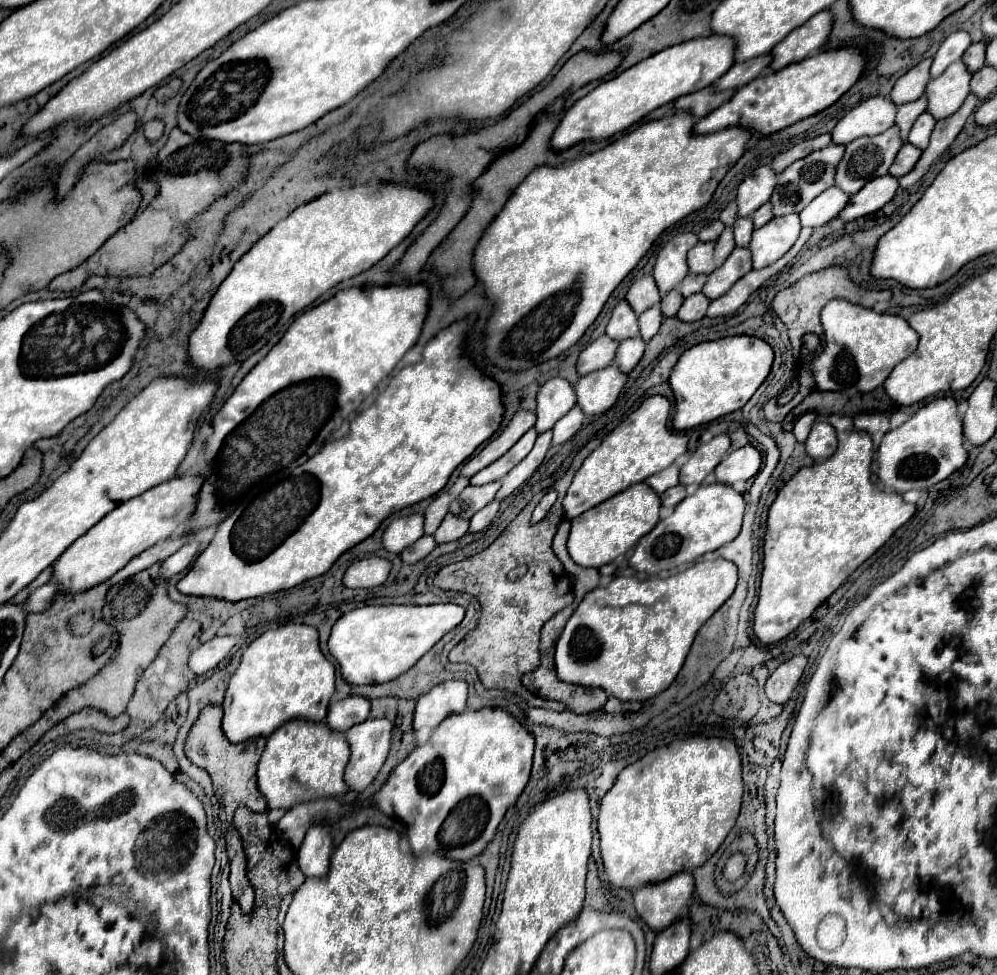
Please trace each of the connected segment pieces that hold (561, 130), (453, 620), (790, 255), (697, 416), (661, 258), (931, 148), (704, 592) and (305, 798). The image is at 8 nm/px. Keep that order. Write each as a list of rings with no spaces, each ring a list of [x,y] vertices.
[[[711,34],[697,40],[687,40],[683,44],[665,48],[619,76],[601,82],[593,92],[577,100],[553,134],[553,150],[567,150],[581,140],[601,140],[609,138],[631,124],[639,122],[651,110],[673,102],[679,96],[703,90],[705,86],[717,82],[735,62],[735,40],[731,36]]]
[[[459,604],[363,606],[343,614],[335,622],[329,638],[329,652],[339,662],[341,674],[349,684],[389,682],[409,670],[463,618],[465,606]]]
[[[803,228],[799,240],[793,244],[793,248],[791,248],[783,258],[779,258],[775,264],[771,264],[771,266],[763,268],[763,270],[751,270],[751,272],[745,274],[741,280],[737,280],[737,284],[733,284],[733,288],[731,288],[725,296],[721,296],[721,298],[717,298],[717,300],[713,300],[713,302],[709,304],[707,316],[709,316],[709,318],[733,316],[733,314],[747,302],[747,298],[749,298],[767,278],[771,278],[773,274],[777,274],[783,266],[787,266],[787,264],[799,254],[799,250],[801,250],[801,248],[805,246],[805,242],[809,240],[811,232],[813,232],[813,228]]]
[[[729,336],[689,348],[679,358],[669,378],[677,402],[673,426],[677,430],[685,430],[741,410],[755,390],[765,382],[773,358],[773,348],[755,336]]]
[[[693,232],[677,234],[673,240],[669,240],[663,250],[657,256],[653,278],[657,282],[657,288],[663,294],[677,288],[677,284],[687,276],[687,252],[697,244],[697,236]]]
[[[969,94],[969,96],[965,98],[963,106],[961,106],[953,116],[949,116],[949,118],[945,118],[945,120],[939,120],[939,122],[935,124],[935,130],[933,130],[933,134],[931,134],[931,142],[929,142],[927,150],[923,150],[923,154],[921,154],[919,162],[915,164],[915,168],[913,168],[907,176],[899,178],[899,188],[909,188],[909,186],[913,186],[913,184],[929,170],[929,166],[933,164],[933,160],[935,160],[941,152],[945,152],[945,150],[951,146],[951,142],[957,138],[957,134],[961,132],[965,120],[971,116],[971,112],[977,108],[977,104],[979,104],[977,96]]]
[[[717,558],[717,560],[703,560],[703,562],[697,562],[693,564],[691,568],[675,574],[675,576],[669,576],[669,578],[647,578],[647,580],[639,580],[635,576],[631,578],[625,578],[625,576],[619,576],[619,578],[613,578],[609,582],[609,586],[597,586],[593,592],[589,592],[581,604],[577,606],[577,610],[573,612],[571,620],[565,624],[565,630],[563,634],[559,636],[557,640],[557,646],[555,646],[555,668],[557,668],[557,676],[561,676],[561,680],[569,682],[569,684],[581,684],[581,686],[589,686],[589,688],[603,688],[609,696],[615,696],[623,702],[629,702],[629,700],[649,700],[653,696],[657,696],[661,690],[669,688],[673,684],[673,680],[677,678],[679,670],[683,668],[685,664],[685,658],[691,650],[691,644],[695,640],[695,634],[699,632],[699,628],[717,612],[717,608],[721,608],[725,604],[725,600],[731,598],[733,590],[735,590],[735,584],[737,584],[737,566],[725,558]]]
[[[289,720],[277,732],[269,734],[257,778],[261,794],[267,798],[269,808],[291,808],[301,802],[309,802],[315,798],[341,796],[347,792],[347,784],[343,782],[343,770],[349,762],[349,742],[343,732],[335,732],[327,726],[327,722],[311,722],[311,720]]]

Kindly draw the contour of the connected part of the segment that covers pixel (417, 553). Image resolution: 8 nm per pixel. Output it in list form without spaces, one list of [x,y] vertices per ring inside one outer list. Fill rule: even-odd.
[[[421,536],[415,544],[411,544],[409,548],[405,548],[399,556],[401,556],[403,564],[417,564],[417,562],[423,560],[435,546],[437,546],[437,544],[435,544],[433,536]]]

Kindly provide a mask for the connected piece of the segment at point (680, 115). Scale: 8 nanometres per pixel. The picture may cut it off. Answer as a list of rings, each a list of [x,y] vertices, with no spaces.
[[[675,110],[669,116],[637,126],[603,150],[567,166],[539,166],[515,188],[505,208],[485,230],[473,258],[475,274],[483,282],[485,294],[495,300],[495,312],[485,328],[485,358],[489,364],[495,362],[499,368],[517,372],[571,348],[653,242],[669,226],[703,208],[723,176],[753,142],[753,134],[743,126],[713,134],[695,134],[693,126],[695,120],[689,110]]]

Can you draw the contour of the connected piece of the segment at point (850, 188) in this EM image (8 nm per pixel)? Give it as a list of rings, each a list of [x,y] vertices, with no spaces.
[[[893,126],[887,132],[881,132],[881,134],[873,136],[873,138],[869,138],[869,136],[857,138],[855,142],[851,142],[845,148],[843,158],[839,160],[839,164],[835,168],[835,186],[839,186],[849,196],[857,194],[869,180],[885,176],[889,172],[889,166],[893,164],[893,160],[895,160],[901,146],[903,146],[903,142],[897,136],[897,128],[893,128]]]

